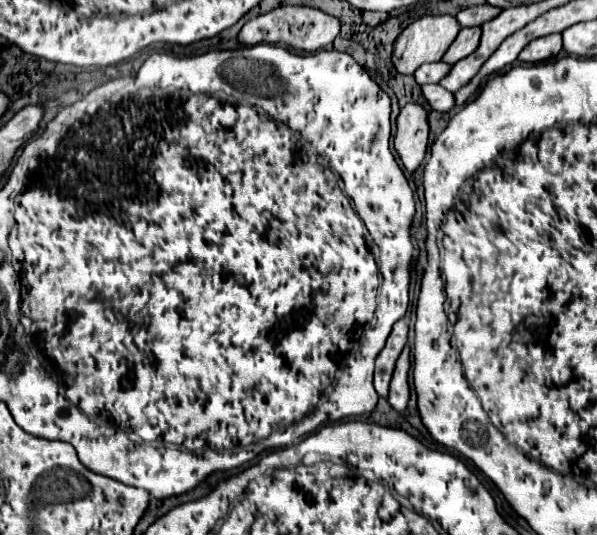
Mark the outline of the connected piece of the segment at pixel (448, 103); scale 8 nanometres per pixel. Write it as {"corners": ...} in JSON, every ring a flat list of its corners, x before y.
{"corners":[[422,85,422,95,434,111,448,113,454,107,454,95,442,85]]}

